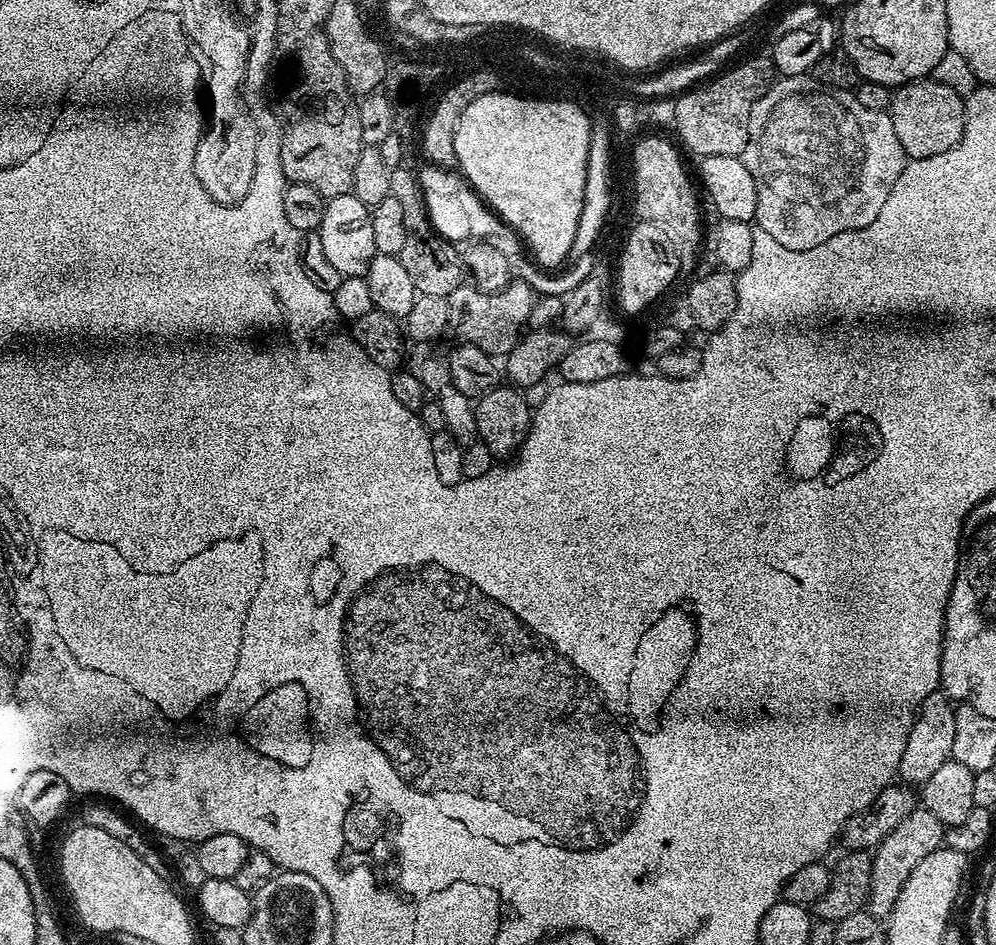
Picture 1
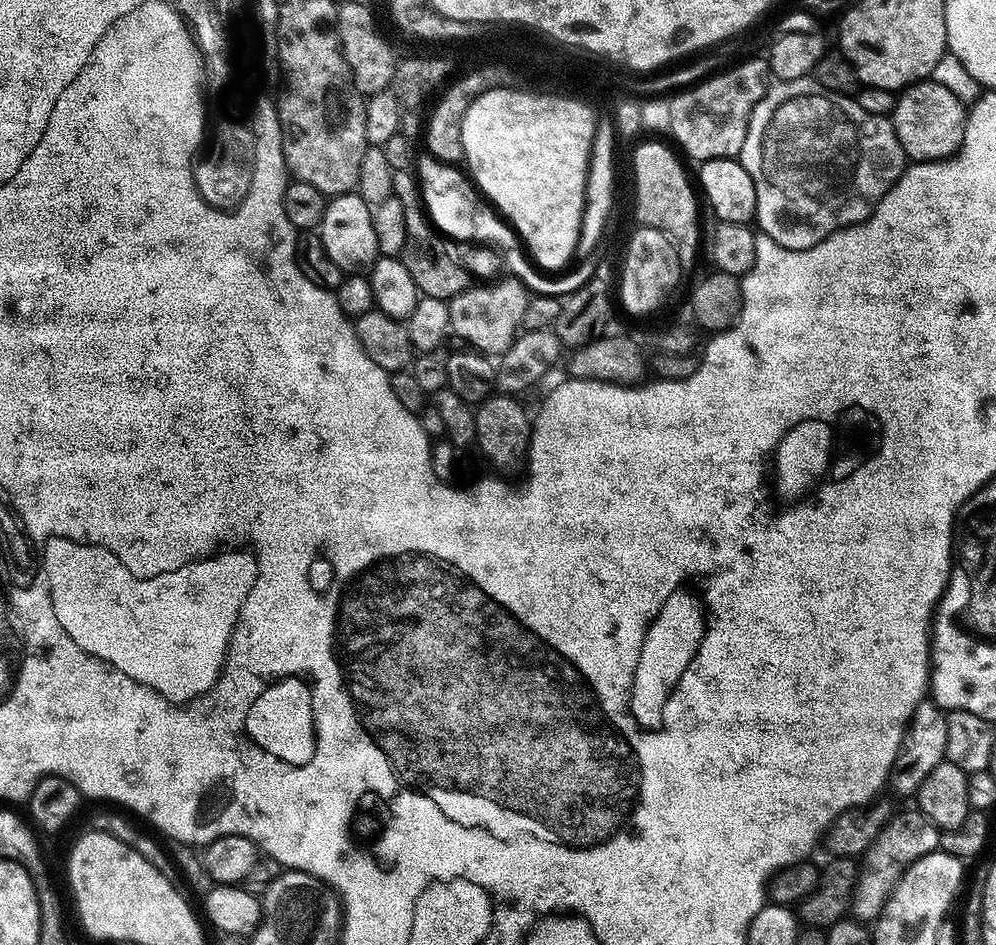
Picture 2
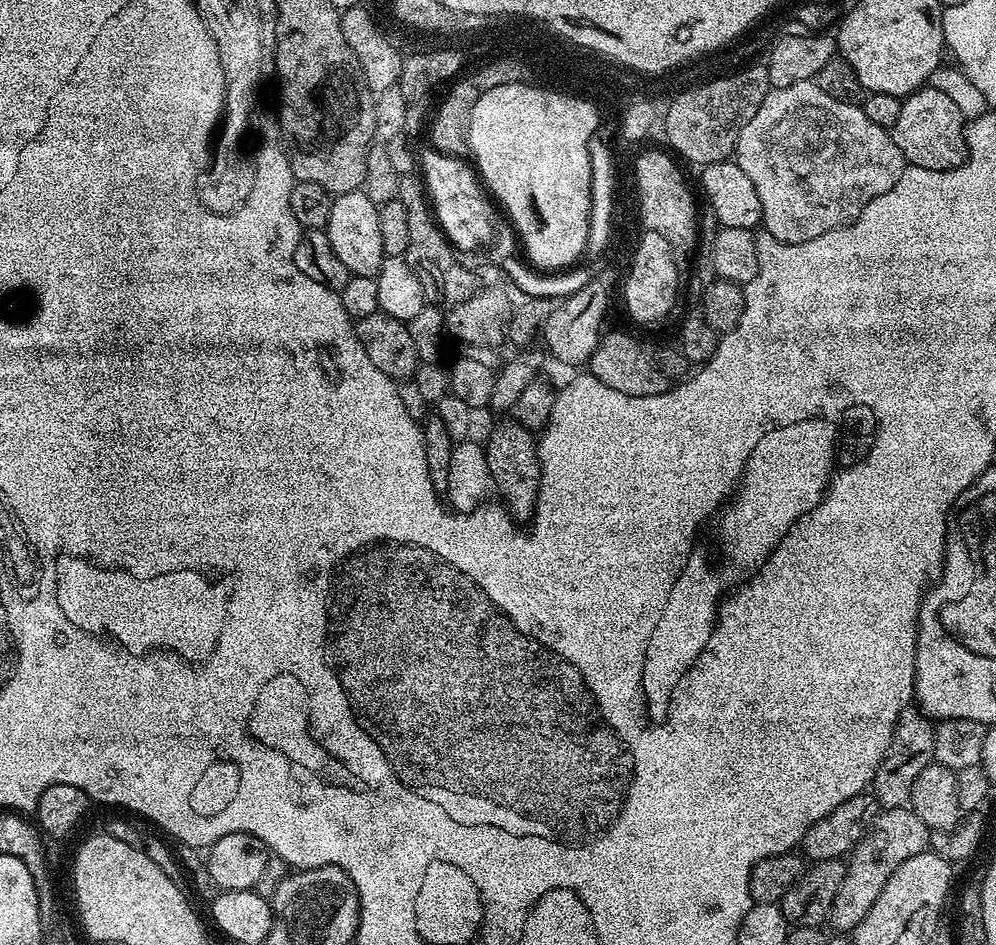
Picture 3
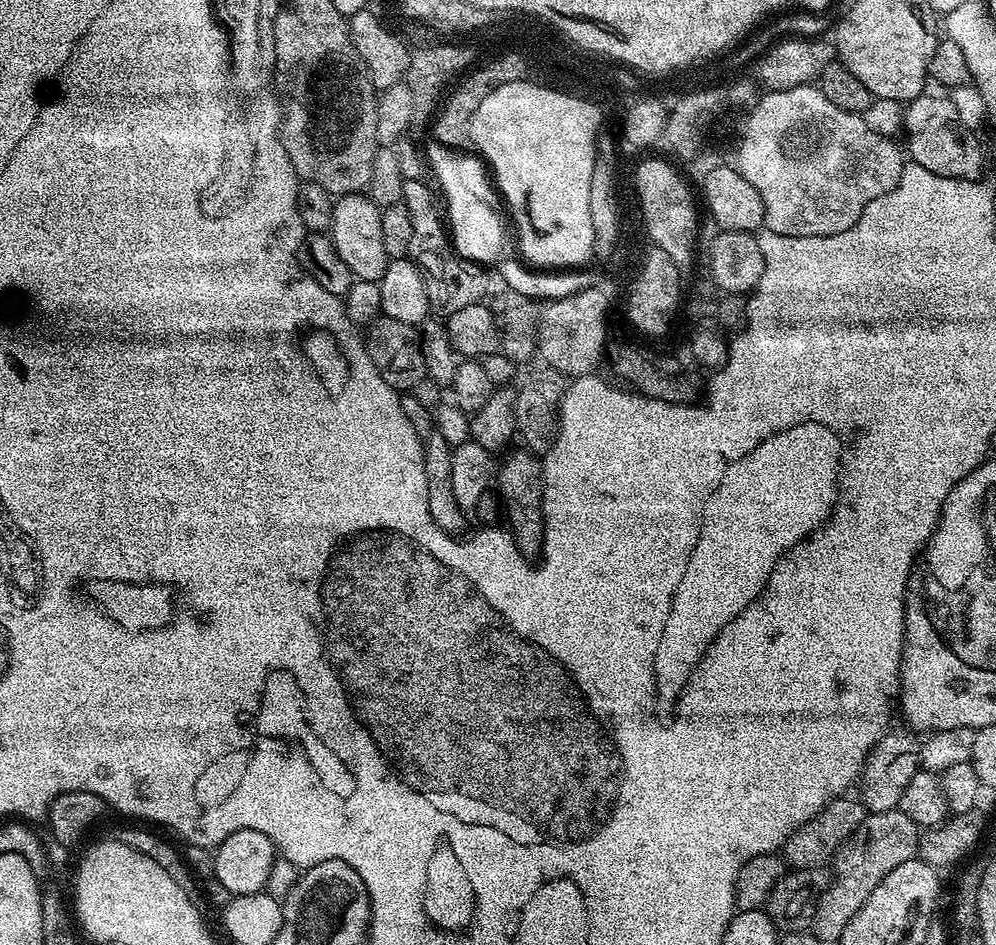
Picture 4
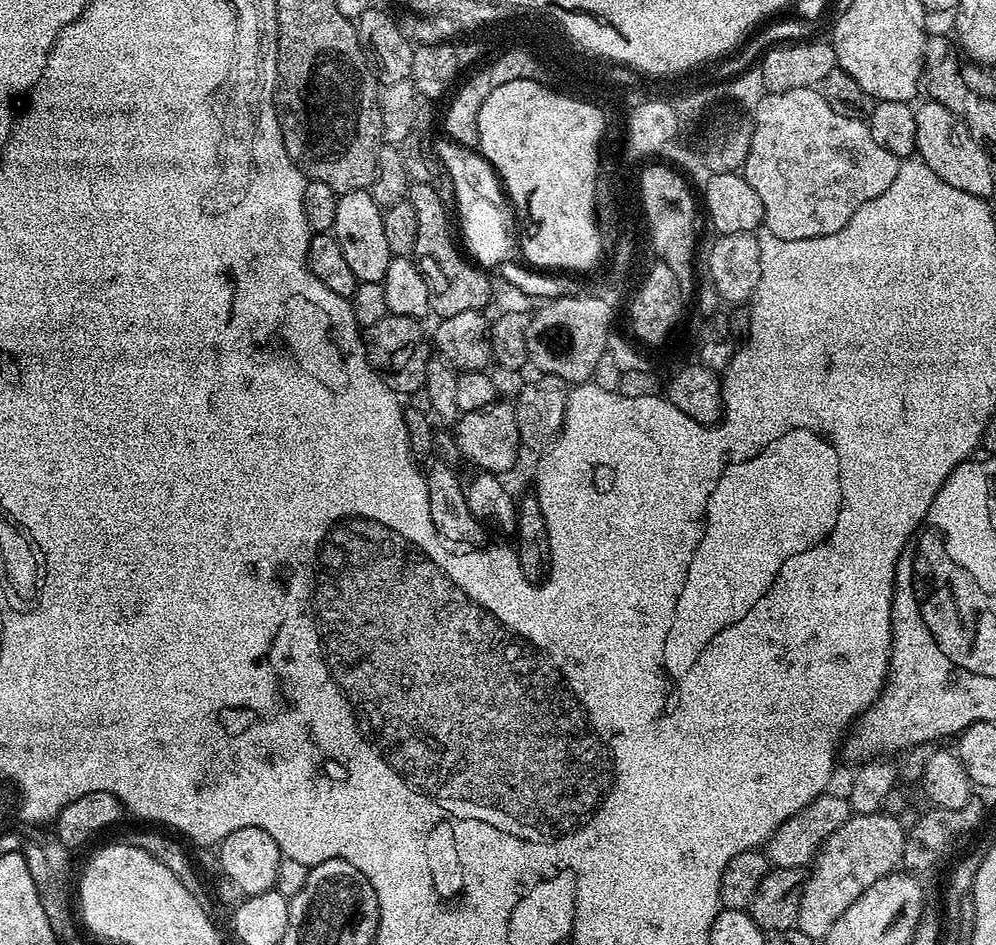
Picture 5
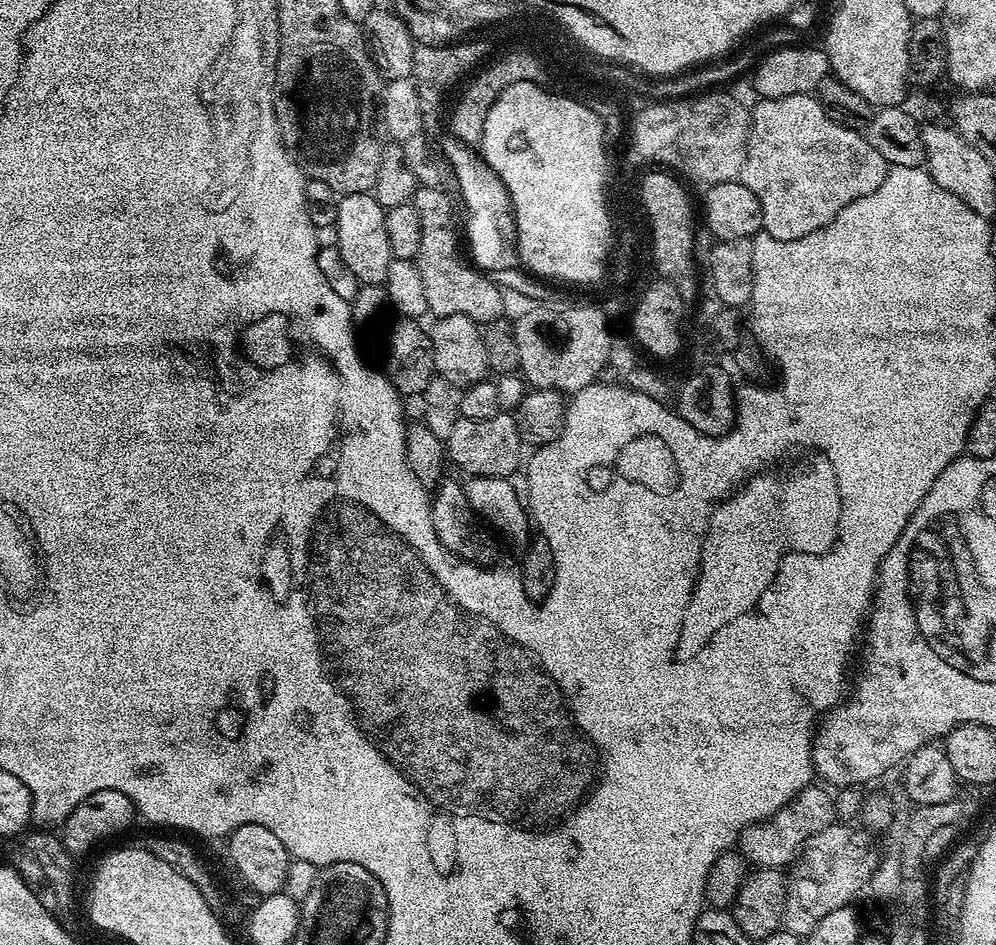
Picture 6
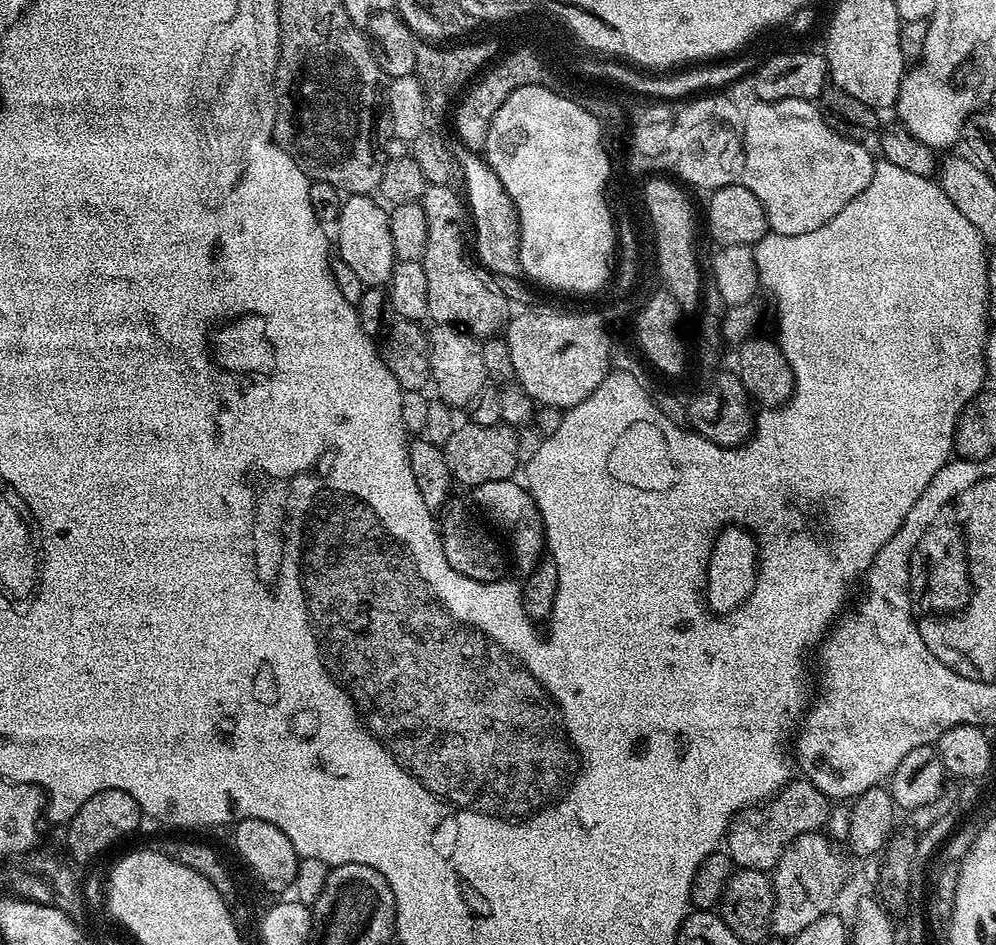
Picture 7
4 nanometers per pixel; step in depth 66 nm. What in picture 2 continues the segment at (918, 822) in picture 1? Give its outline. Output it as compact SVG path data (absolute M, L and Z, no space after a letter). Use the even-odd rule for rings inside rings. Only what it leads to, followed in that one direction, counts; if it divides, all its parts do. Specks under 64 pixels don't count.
M897 811L888 821L888 825L874 838L874 842L868 847L867 852L863 853L862 863L859 865L856 877L856 888L852 892L851 915L861 922L875 921L904 871L918 858L939 849L940 834L941 830L921 811Z

